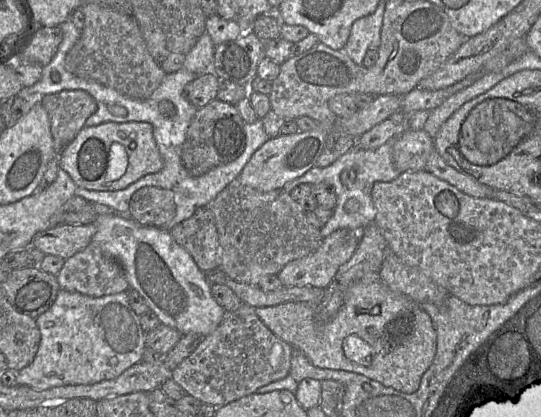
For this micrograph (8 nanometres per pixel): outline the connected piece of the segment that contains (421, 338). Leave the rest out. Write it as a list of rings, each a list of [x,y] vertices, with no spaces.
[[[366,273],[360,280],[352,283],[345,292],[344,301],[339,311],[337,312],[335,317],[325,325],[319,325],[317,323],[315,305],[311,305],[308,303],[287,302],[275,306],[258,307],[255,308],[255,312],[259,319],[263,322],[263,324],[274,335],[279,337],[281,340],[291,344],[293,348],[300,350],[314,366],[317,366],[319,368],[345,370],[362,374],[372,380],[378,381],[385,386],[392,387],[404,393],[412,393],[418,389],[421,377],[431,365],[436,353],[437,333],[429,314],[425,310],[423,310],[423,308],[418,303],[413,301],[409,297],[395,292],[391,290],[388,286],[386,286],[380,280],[379,273]]]

